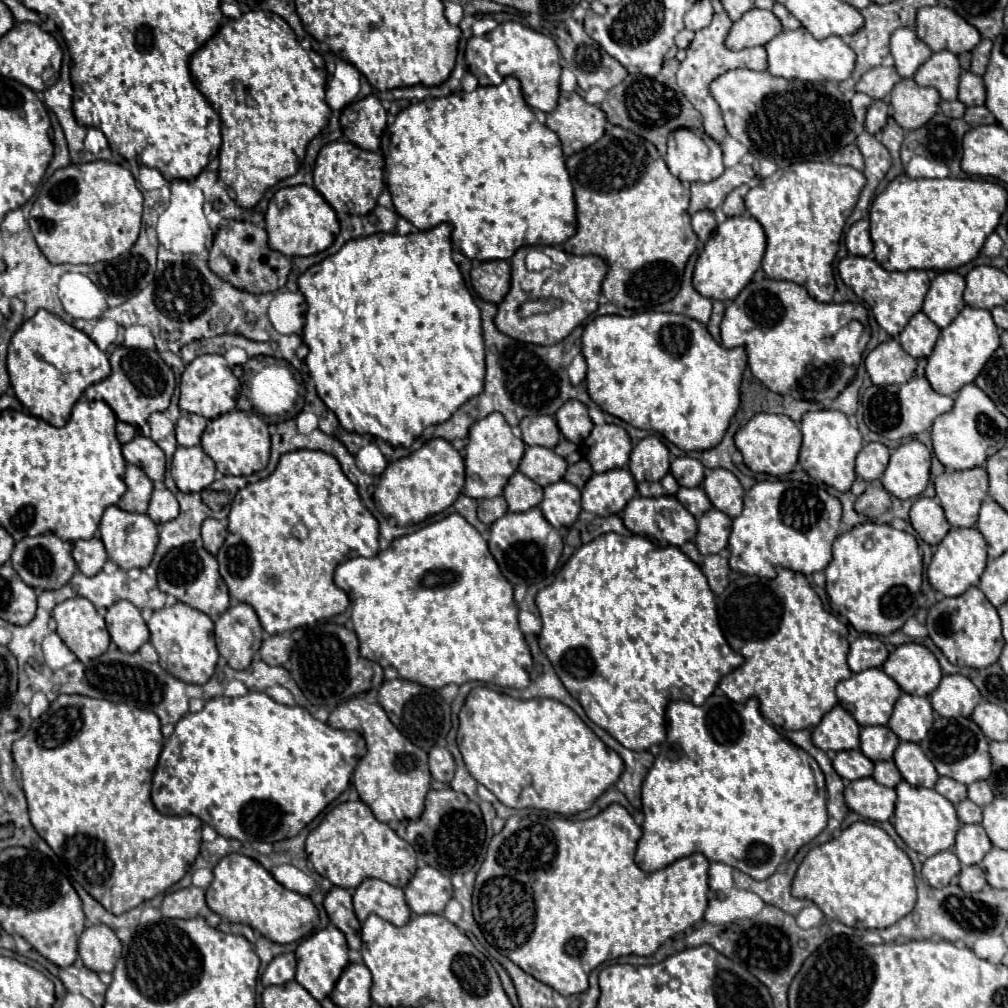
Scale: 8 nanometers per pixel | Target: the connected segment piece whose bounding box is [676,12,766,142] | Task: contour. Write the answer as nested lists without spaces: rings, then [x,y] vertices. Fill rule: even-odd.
[[[720,12],[720,14],[714,14],[714,20],[710,26],[702,28],[696,32],[694,40],[690,42],[690,46],[686,48],[688,56],[686,60],[680,64],[678,68],[678,88],[682,90],[682,94],[700,110],[702,118],[704,118],[704,130],[706,134],[710,134],[716,142],[722,142],[722,138],[726,136],[726,128],[724,128],[724,122],[722,122],[722,116],[720,116],[720,108],[716,106],[714,98],[708,94],[708,84],[724,74],[726,70],[732,70],[732,68],[750,68],[750,70],[766,70],[766,50],[764,46],[756,46],[756,48],[746,48],[746,50],[728,50],[724,46],[724,38],[728,34],[732,26],[732,20],[726,12]]]

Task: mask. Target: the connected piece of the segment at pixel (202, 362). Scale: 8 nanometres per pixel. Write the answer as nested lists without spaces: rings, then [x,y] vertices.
[[[202,354],[196,356],[186,370],[182,372],[180,378],[180,410],[184,412],[192,412],[192,414],[200,414],[208,420],[226,414],[230,410],[236,408],[236,396],[240,390],[240,382],[234,378],[230,366],[226,364],[224,356],[220,354]]]

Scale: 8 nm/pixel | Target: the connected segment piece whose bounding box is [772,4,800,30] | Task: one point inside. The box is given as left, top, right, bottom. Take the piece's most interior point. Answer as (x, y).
(788, 21)

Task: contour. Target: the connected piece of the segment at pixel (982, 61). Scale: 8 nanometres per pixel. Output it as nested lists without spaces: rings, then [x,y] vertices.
[[[982,40],[974,50],[972,50],[972,72],[982,76],[990,58],[990,50],[992,50],[992,42],[990,40]]]

